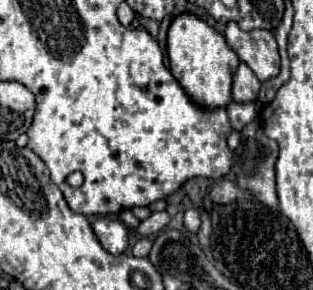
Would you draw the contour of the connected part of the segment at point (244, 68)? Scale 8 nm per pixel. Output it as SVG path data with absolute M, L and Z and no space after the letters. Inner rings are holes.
M240 63L236 75L234 75L234 85L232 85L232 97L238 103L252 103L258 97L260 91L260 81L252 73L252 69L244 63Z

